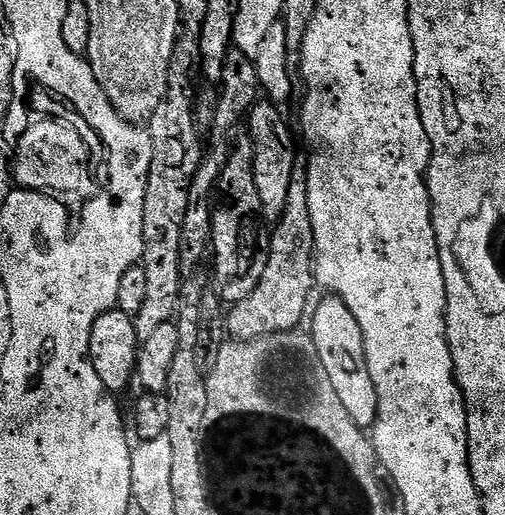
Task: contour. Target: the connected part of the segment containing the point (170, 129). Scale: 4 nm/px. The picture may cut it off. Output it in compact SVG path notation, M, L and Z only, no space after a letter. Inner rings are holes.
M178 43L175 47L175 51L171 55L167 95L163 95L163 103L159 103L159 107L155 107L155 111L149 116L147 122L153 150L151 151L151 167L147 175L147 199L143 207L143 243L145 250L139 262L147 271L147 300L135 315L137 335L140 342L146 341L158 327L163 327L163 323L173 321L183 301L181 295L183 270L179 259L179 239L183 235L183 219L187 215L193 176L195 171L199 171L203 156L203 137L197 134L197 121L193 118L193 81L189 78L193 69L195 73L195 49L192 44L189 45Z

